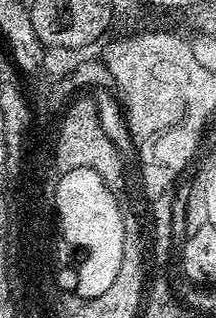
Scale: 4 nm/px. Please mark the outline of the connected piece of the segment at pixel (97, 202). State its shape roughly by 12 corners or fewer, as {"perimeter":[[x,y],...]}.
{"perimeter":[[70,166],[53,205],[89,247],[75,285],[111,289],[124,263],[122,204],[95,169]]}

